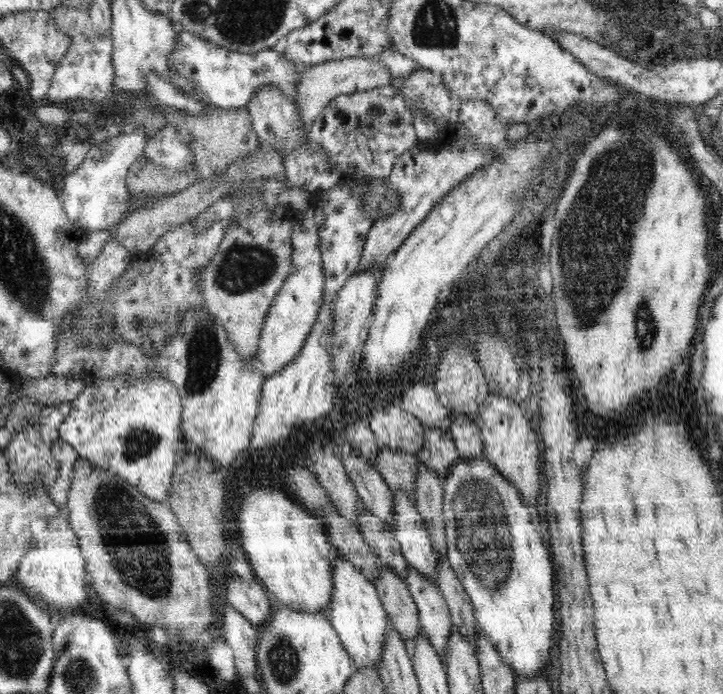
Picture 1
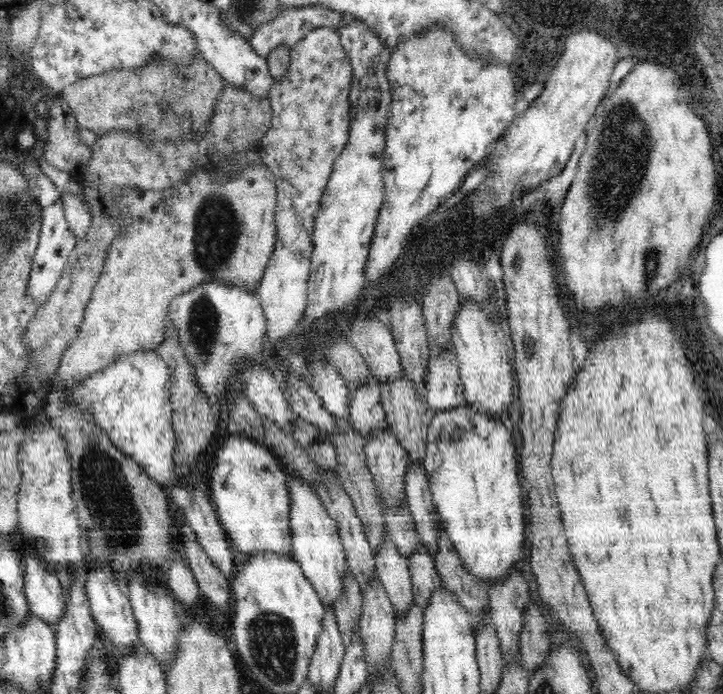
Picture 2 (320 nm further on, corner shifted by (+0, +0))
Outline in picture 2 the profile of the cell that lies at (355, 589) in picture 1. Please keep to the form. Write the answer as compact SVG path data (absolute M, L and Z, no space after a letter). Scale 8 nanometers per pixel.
M293 476L288 490L290 490L292 556L299 562L306 578L314 585L323 604L332 605L342 592L343 576L348 571L345 550L336 521L330 517L315 490L300 477Z

